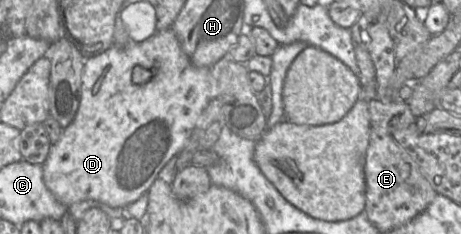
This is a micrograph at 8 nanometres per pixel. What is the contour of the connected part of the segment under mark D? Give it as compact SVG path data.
M172 28L155 33L143 42L130 42L125 47L111 46L108 50L86 59L82 74L81 99L76 115L73 121L62 130L59 141L51 145L49 154L42 164L43 180L47 189L57 201L68 207L77 202L95 200L113 208L126 208L139 199L143 193L147 193L166 163L182 150L199 116L210 102L210 73L211 68L196 67L192 64L182 50Z

